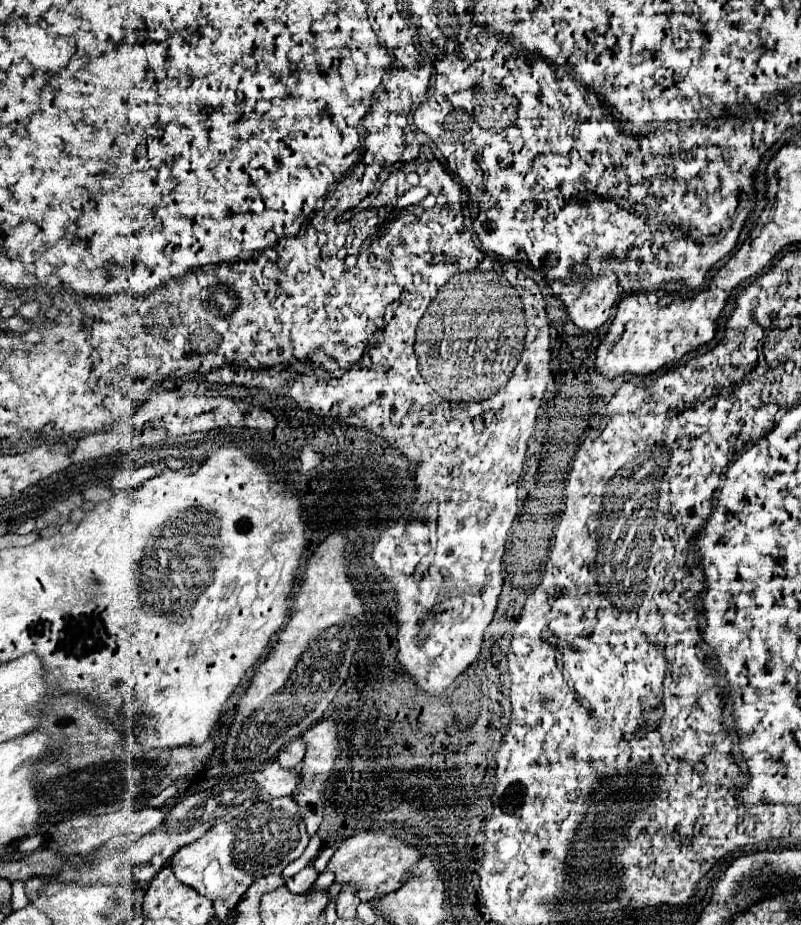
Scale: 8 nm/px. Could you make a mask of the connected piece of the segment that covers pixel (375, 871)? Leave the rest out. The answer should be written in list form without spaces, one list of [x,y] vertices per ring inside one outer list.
[[[363,830],[339,844],[325,870],[331,870],[335,874],[335,882],[343,886],[353,886],[357,890],[359,900],[367,902],[373,896],[389,894],[391,890],[403,886],[403,882],[407,880],[407,870],[419,860],[421,860],[419,848],[405,846],[401,840],[389,836],[383,830],[377,832]]]

